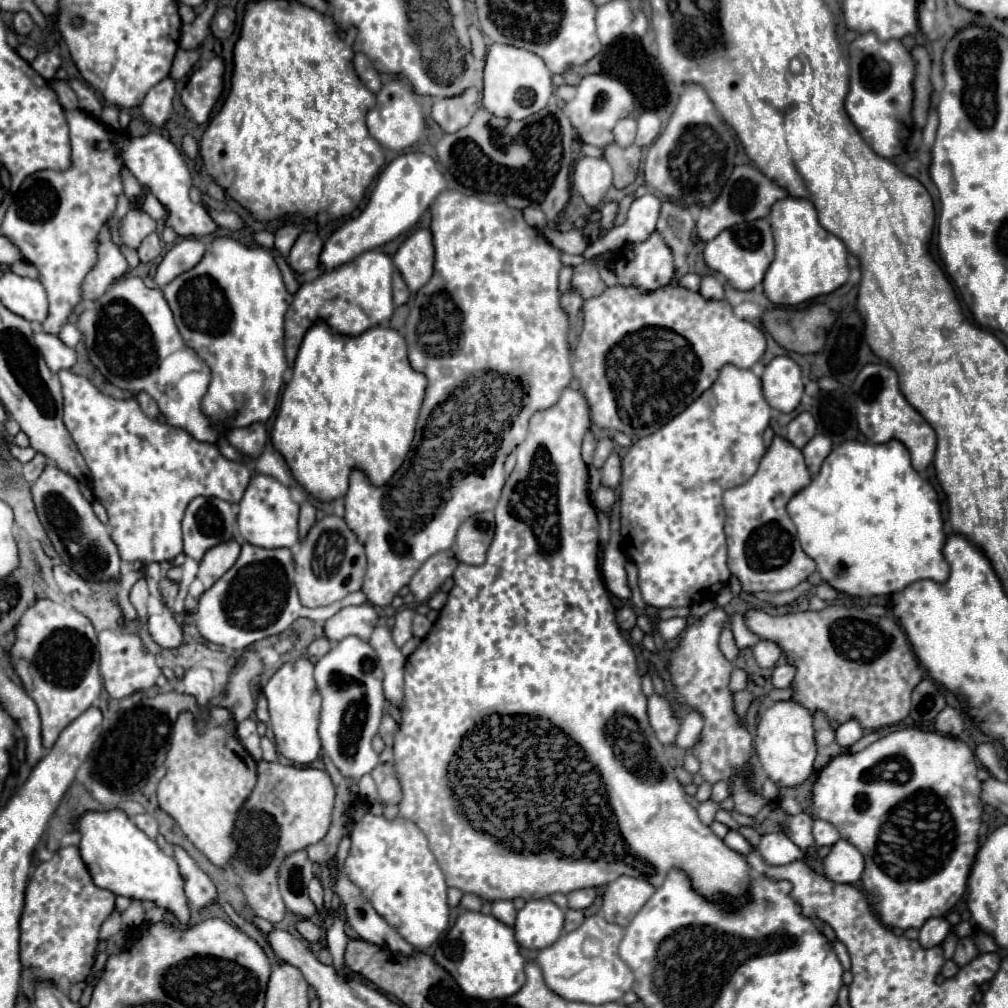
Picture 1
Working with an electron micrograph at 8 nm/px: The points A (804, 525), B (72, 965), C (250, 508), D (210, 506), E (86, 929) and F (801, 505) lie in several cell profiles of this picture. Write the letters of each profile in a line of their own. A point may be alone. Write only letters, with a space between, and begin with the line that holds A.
A F
B E
C
D

